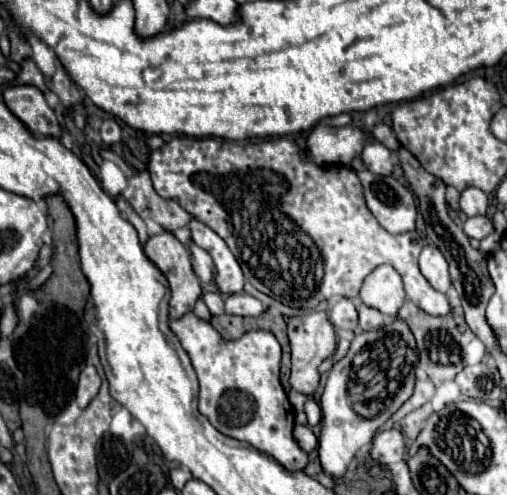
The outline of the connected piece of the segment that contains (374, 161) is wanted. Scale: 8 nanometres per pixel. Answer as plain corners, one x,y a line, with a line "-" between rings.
381,143
365,145
365,149
361,153
361,159
367,165
367,169
377,173
377,175
389,175
393,171
393,155

